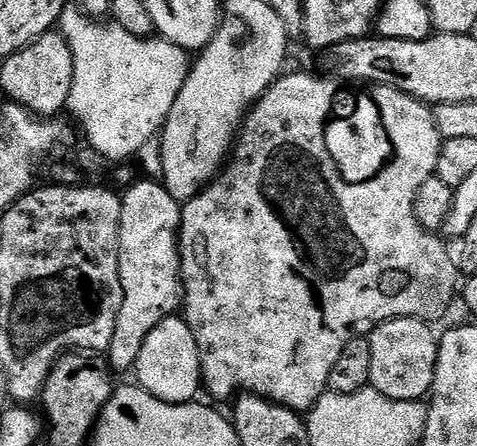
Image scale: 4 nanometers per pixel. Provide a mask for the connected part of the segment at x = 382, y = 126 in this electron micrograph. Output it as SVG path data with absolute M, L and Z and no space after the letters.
M281 74L267 93L256 100L240 128L226 169L199 195L183 204L180 213L182 318L198 345L203 390L216 399L231 400L241 393L260 395L297 413L311 411L329 390L330 369L334 369L350 340L371 335L375 327L391 319L440 319L447 313L452 298L458 295L456 263L448 252L449 244L439 234L427 231L414 213L418 189L436 175L440 160L442 140L433 108L393 87L375 85L365 86L357 99L352 95L344 99L341 84L336 80L304 74Z

